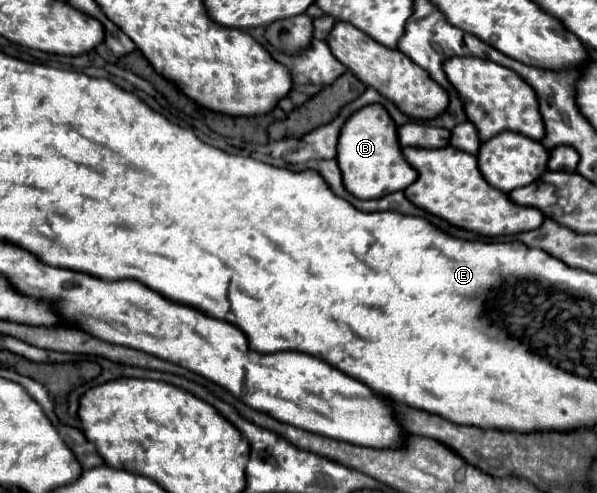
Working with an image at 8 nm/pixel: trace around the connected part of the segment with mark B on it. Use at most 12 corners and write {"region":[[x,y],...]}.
{"region":[[381,105],[345,121],[337,163],[359,199],[403,191],[417,171]]}

